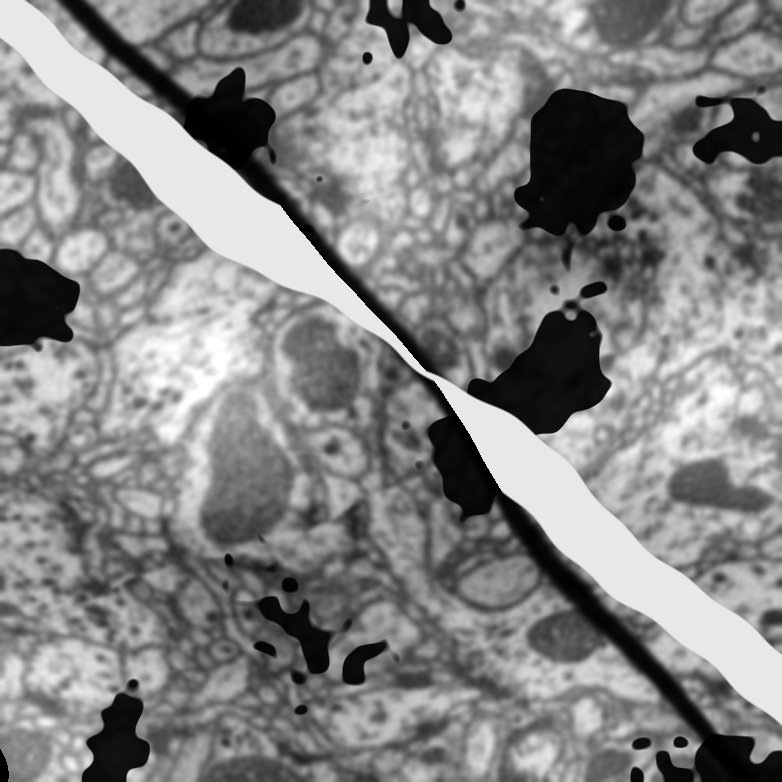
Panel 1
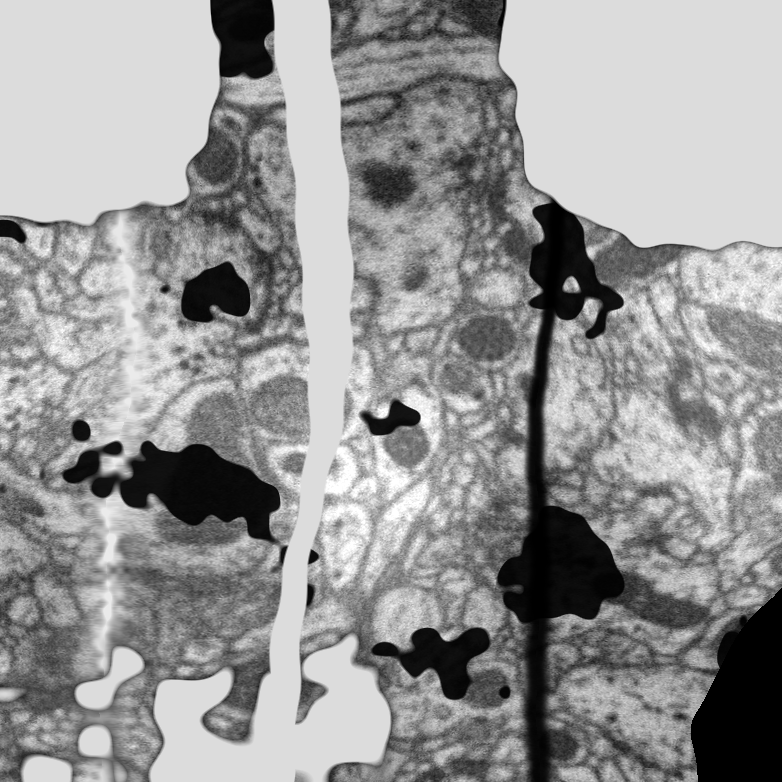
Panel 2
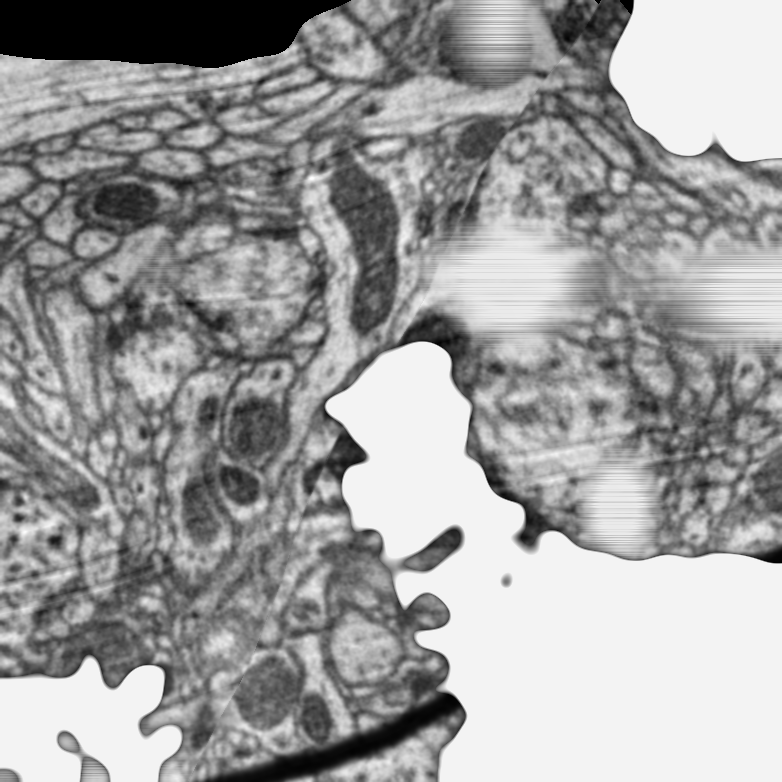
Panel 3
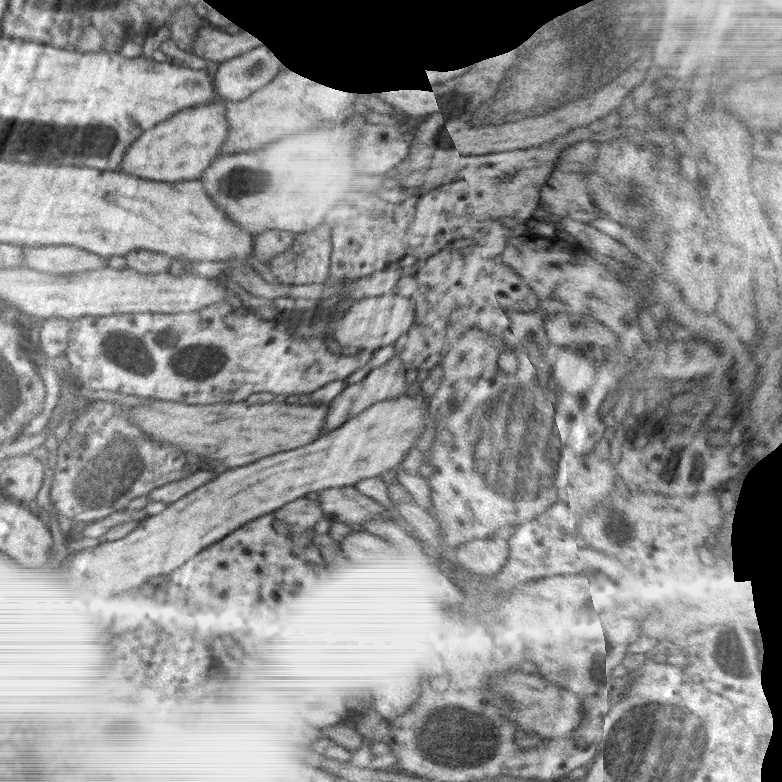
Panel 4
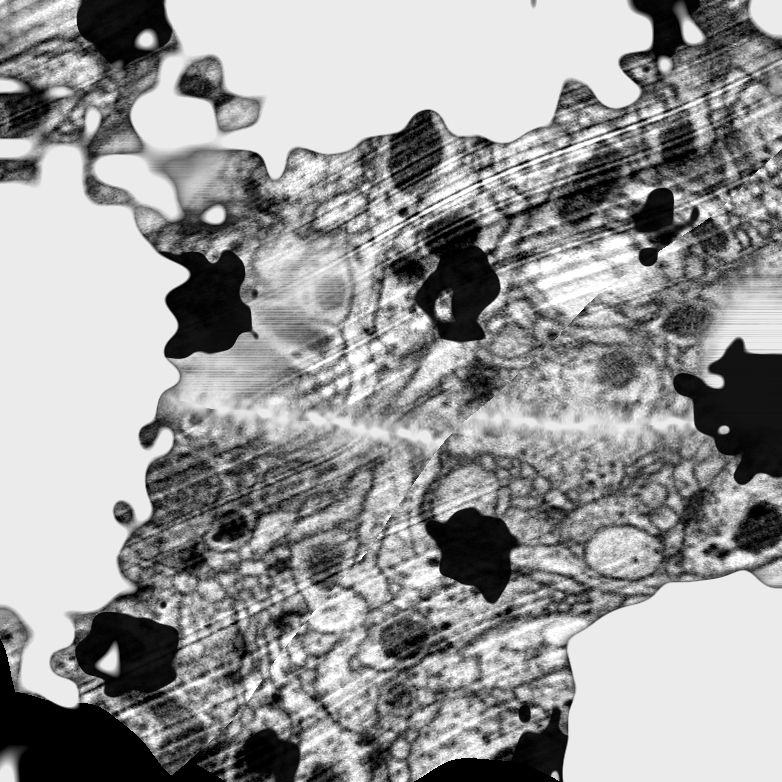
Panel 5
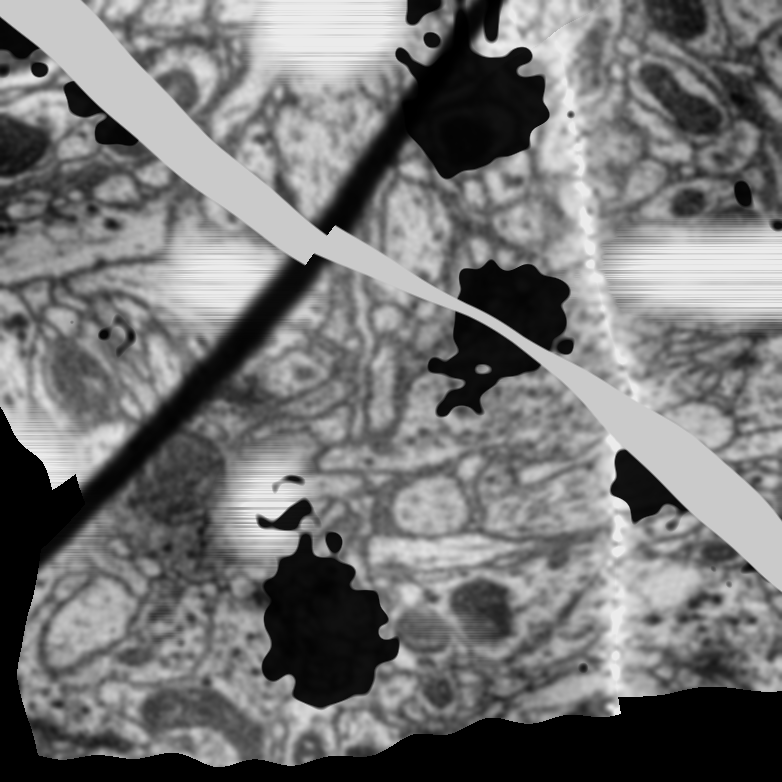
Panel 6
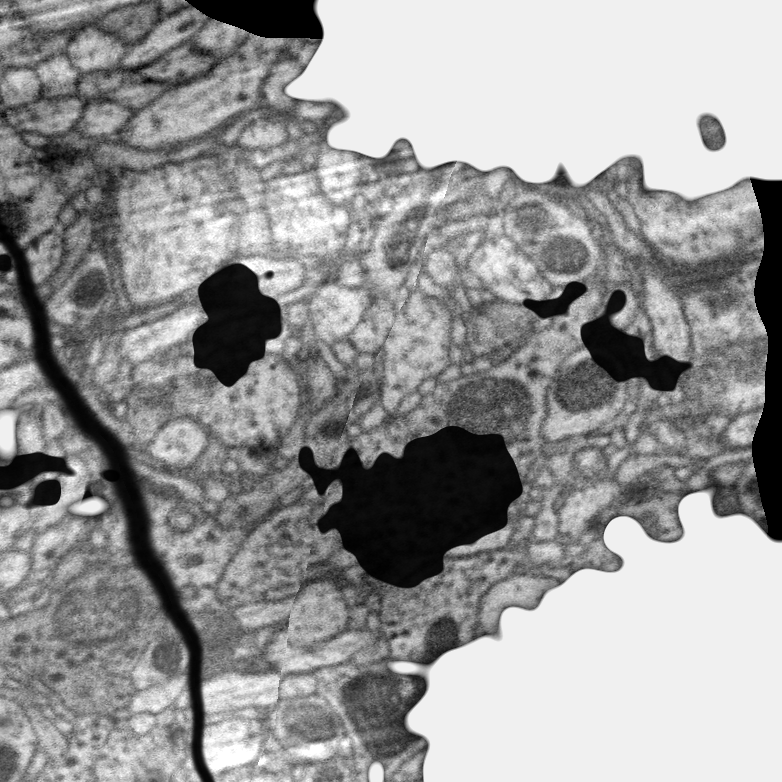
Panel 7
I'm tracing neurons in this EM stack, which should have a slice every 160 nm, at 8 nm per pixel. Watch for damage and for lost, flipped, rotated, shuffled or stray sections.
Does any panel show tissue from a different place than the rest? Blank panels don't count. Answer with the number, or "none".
4

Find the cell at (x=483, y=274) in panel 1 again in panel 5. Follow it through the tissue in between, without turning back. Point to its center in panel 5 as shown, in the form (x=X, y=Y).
(x=452, y=192)

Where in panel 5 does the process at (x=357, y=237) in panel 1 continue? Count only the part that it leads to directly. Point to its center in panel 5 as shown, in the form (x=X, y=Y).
(x=333, y=216)

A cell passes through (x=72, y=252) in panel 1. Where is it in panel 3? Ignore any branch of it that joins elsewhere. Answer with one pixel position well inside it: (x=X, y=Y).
(x=95, y=241)

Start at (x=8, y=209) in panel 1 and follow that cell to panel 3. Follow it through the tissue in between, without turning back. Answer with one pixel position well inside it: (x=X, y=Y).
(x=65, y=167)

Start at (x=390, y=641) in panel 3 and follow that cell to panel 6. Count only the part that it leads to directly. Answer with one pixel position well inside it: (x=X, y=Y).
(x=433, y=506)

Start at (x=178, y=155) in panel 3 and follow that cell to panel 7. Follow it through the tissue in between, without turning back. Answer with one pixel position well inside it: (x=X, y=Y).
(x=102, y=120)

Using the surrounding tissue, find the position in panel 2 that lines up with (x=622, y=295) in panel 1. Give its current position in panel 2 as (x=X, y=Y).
(x=602, y=386)

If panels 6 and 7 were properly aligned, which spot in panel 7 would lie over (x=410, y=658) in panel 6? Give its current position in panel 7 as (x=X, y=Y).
(x=302, y=754)

